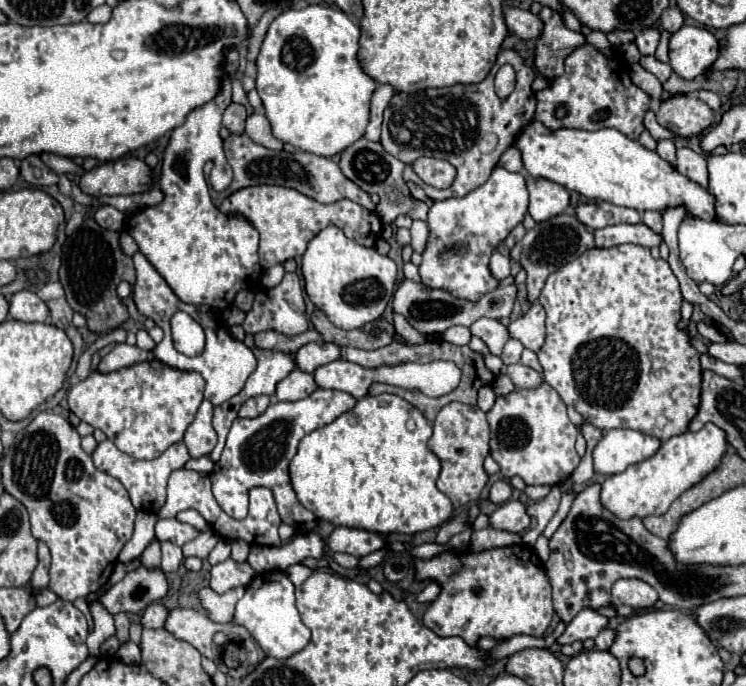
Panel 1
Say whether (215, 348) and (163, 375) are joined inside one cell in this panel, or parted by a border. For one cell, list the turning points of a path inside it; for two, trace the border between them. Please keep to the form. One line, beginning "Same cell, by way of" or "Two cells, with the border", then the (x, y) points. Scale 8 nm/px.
Two cells, with the border (153, 358), (182, 371), (199, 372), (205, 379), (204, 399)

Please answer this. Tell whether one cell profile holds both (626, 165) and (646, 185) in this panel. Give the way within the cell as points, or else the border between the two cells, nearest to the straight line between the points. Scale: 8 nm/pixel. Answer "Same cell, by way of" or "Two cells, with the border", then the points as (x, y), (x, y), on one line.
Same cell, by way of (636, 177)

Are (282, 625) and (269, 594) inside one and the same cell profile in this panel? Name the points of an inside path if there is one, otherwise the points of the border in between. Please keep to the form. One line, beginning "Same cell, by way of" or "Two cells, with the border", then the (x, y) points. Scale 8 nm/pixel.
Same cell, by way of (267, 614)

